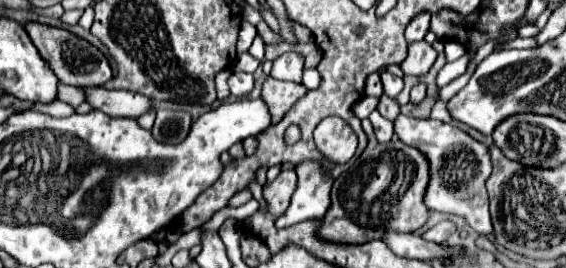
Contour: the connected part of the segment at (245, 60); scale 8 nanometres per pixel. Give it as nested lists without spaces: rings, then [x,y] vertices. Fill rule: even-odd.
[[[246,52],[246,54],[240,54],[240,56],[236,58],[236,62],[232,64],[232,72],[238,70],[238,72],[250,72],[250,74],[254,74],[258,66],[260,66],[260,62]]]

